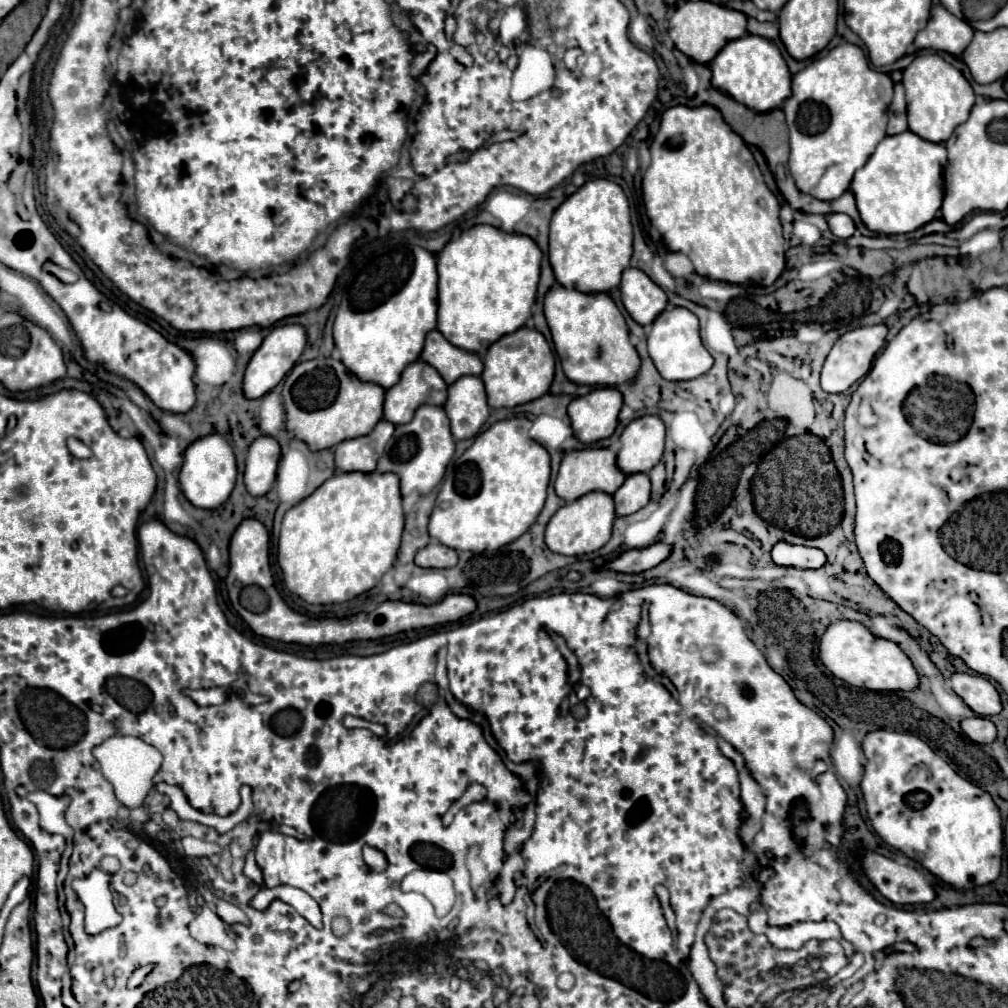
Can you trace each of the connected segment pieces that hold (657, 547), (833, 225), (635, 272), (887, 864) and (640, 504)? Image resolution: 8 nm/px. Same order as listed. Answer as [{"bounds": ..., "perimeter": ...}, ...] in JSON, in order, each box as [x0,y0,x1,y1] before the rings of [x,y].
[{"bounds":[607,543,671,573],"perimeter":[[[655,543],[645,549],[625,551],[617,559],[607,563],[607,567],[621,571],[621,573],[641,573],[641,571],[647,571],[647,569],[659,565],[661,561],[665,561],[669,557],[669,553],[671,553],[671,545]]]},{"bounds":[827,213,855,239],"perimeter":[[[841,213],[827,215],[827,223],[829,223],[829,229],[833,231],[833,235],[837,235],[839,239],[849,239],[855,233],[855,225],[849,215],[841,215]]]},{"bounds":[619,269,667,323],"perimeter":[[[625,269],[619,289],[623,293],[623,305],[635,323],[653,323],[667,305],[665,291],[655,285],[641,269]]]},{"bounds":[861,851,935,905],"perimeter":[[[865,851],[861,865],[879,893],[897,905],[931,903],[935,899],[933,887],[915,867],[899,865],[875,851]]]},{"bounds":[613,473,651,517],"perimeter":[[[645,473],[627,475],[625,483],[613,493],[617,517],[631,515],[631,513],[643,509],[649,503],[649,497],[651,497],[651,481],[649,481],[649,477]]]}]

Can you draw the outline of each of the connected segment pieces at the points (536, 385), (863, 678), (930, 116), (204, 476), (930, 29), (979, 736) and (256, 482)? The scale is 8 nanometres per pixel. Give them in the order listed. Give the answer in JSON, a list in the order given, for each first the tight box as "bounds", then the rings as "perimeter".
[{"bounds":[481,327,555,409],"perimeter":[[[521,327],[493,343],[483,357],[483,365],[481,379],[487,389],[487,403],[493,409],[515,407],[539,399],[549,391],[555,373],[555,357],[547,339],[537,329],[529,327]]]},{"bounds":[819,619,919,691],"perimeter":[[[837,619],[833,621],[819,643],[819,659],[823,665],[841,681],[871,691],[911,691],[919,685],[917,671],[909,657],[899,649],[897,643],[875,637],[859,621]]]},{"bounds":[903,53,975,143],"perimeter":[[[937,53],[917,57],[903,71],[903,87],[907,93],[909,131],[931,143],[945,143],[957,125],[965,123],[975,103],[975,93],[969,81]]]},{"bounds":[179,433,237,509],"perimeter":[[[213,433],[207,437],[197,439],[195,443],[191,443],[183,455],[183,467],[179,473],[179,483],[181,483],[181,491],[185,495],[185,499],[199,509],[217,509],[219,505],[223,505],[235,485],[235,477],[237,477],[237,465],[235,465],[235,455],[233,449],[229,447],[229,443]]]},{"bounds":[913,5,973,57],"perimeter":[[[935,5],[927,27],[917,33],[913,45],[915,49],[945,51],[955,57],[961,57],[971,39],[973,39],[973,29],[963,19],[957,19],[945,7]]]},{"bounds":[961,717,997,745],"perimeter":[[[969,717],[961,721],[961,731],[975,743],[987,745],[993,743],[997,737],[995,725],[987,717]]]},{"bounds":[245,437,281,495],"perimeter":[[[257,437],[247,453],[247,469],[245,469],[245,487],[251,495],[265,495],[273,481],[279,463],[281,451],[279,443],[271,437]]]}]

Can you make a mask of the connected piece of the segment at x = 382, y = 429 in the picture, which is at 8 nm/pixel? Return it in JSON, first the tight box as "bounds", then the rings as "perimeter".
{"bounds":[333,421,395,473],"perimeter":[[[379,421],[377,427],[357,439],[343,441],[333,447],[335,465],[339,471],[365,471],[371,473],[377,465],[377,459],[381,457],[381,451],[385,449],[385,443],[391,439],[395,427],[389,421]]]}

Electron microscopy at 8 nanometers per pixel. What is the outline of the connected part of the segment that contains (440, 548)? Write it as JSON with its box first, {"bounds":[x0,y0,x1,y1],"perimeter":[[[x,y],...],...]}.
{"bounds":[415,541,457,569],"perimeter":[[[431,541],[415,555],[415,565],[429,569],[449,569],[457,565],[457,551]]]}

